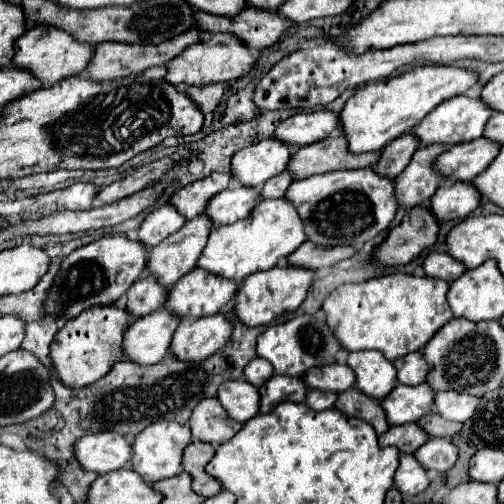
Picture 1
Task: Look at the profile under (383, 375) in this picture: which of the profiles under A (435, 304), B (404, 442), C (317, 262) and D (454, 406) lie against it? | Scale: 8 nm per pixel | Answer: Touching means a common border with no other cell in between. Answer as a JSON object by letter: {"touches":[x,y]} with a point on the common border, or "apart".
{"A":{"touches":[373,349]},"B":"apart","C":"apart","D":"apart"}

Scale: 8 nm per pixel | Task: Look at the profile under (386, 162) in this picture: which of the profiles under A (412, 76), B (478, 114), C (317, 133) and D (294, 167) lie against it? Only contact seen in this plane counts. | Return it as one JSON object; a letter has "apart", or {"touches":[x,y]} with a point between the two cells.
{"A":{"touches":[394,139]},"B":{"touches":[416,138]},"C":"apart","D":{"touches":[378,158]}}

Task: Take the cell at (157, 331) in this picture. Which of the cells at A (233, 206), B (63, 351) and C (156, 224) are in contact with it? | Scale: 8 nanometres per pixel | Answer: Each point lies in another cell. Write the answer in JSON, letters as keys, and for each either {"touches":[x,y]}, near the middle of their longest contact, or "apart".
{"A":"apart","B":{"touches":[121,338]},"C":"apart"}

